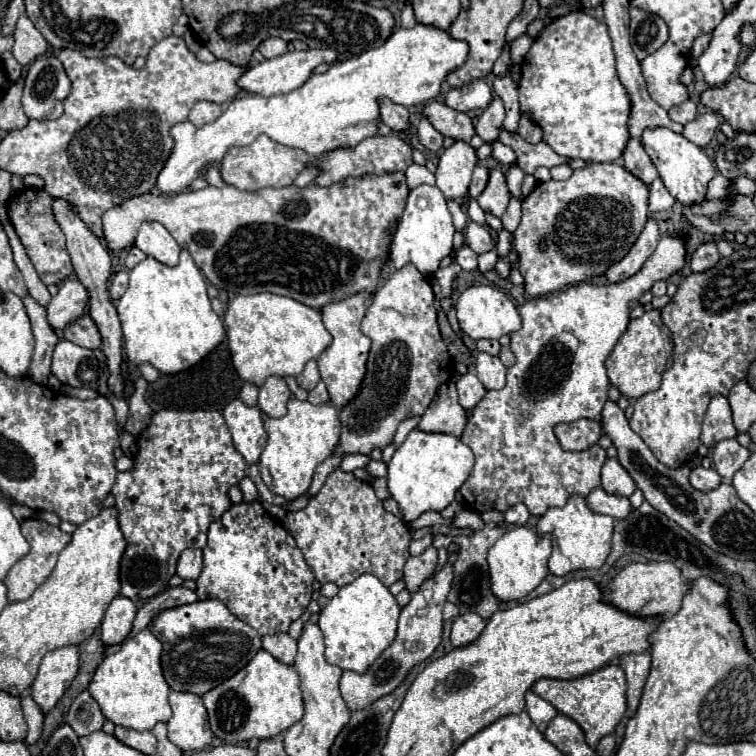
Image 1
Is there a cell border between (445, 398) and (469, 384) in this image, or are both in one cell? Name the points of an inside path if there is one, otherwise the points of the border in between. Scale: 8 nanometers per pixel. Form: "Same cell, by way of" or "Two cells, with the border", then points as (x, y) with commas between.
Two cells, with the border (455, 382), (458, 392), (459, 404), (462, 404), (463, 408), (465, 408), (465, 410), (469, 412)

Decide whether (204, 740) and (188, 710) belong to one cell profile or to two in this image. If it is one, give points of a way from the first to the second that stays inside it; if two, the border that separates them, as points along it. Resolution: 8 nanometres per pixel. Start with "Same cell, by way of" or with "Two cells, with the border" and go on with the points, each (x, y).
Same cell, by way of (192, 725)

